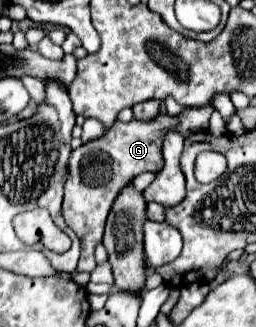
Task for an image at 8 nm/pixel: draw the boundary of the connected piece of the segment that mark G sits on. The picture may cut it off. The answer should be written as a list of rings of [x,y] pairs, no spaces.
[[[212,106],[204,108],[184,108],[180,116],[160,114],[154,120],[132,120],[128,124],[116,122],[110,132],[104,136],[82,144],[78,150],[70,156],[70,174],[64,186],[64,204],[62,204],[62,216],[66,224],[76,232],[76,236],[82,240],[82,254],[78,262],[78,270],[92,272],[94,262],[94,246],[102,240],[104,234],[104,222],[112,208],[114,198],[124,188],[126,182],[136,178],[142,172],[158,172],[164,166],[162,158],[162,138],[164,130],[174,128],[184,138],[190,132],[208,130],[208,118],[214,112]]]

